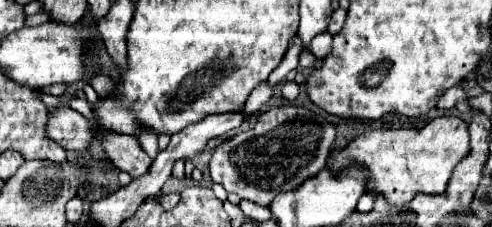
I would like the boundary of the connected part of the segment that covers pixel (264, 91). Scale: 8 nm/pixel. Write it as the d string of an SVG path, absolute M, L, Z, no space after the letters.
M264 80L262 84L258 84L258 86L254 88L254 92L248 96L246 106L244 106L244 108L248 110L248 116L254 114L254 112L258 112L272 96L274 96L274 86L268 84L268 80Z

